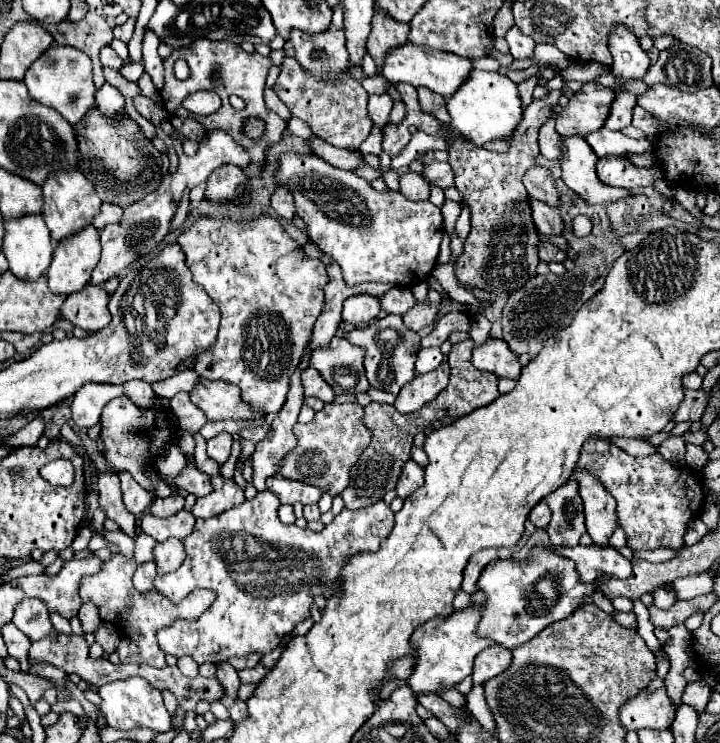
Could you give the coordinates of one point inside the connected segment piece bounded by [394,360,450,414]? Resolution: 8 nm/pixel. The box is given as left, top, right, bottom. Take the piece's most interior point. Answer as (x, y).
(425, 387)

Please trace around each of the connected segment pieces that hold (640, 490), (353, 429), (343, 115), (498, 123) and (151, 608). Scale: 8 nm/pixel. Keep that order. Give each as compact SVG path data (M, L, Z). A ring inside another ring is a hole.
M588 438L582 446L574 472L590 472L618 502L618 524L628 536L632 550L652 550L658 546L682 548L690 522L704 504L702 480L690 468L676 468L660 454L636 458L602 438Z
M332 402L326 404L324 410L316 412L312 422L308 424L296 422L292 432L298 444L282 458L278 474L318 486L330 496L338 496L348 486L350 468L356 464L358 456L370 442L370 430L362 424L362 414L364 410L358 402L344 402L344 404Z
M286 58L282 64L282 72L274 84L278 98L290 108L292 116L304 120L324 142L336 148L358 148L372 130L372 120L366 110L368 94L358 80L352 76L342 76L336 84L326 84L316 76L302 70L302 66L294 58Z
M474 70L470 78L460 86L460 90L448 100L448 112L452 116L452 128L458 130L464 138L474 142L476 146L484 146L492 140L512 138L514 130L522 122L522 100L518 92L518 84L514 84L508 76L498 72L480 72Z
M114 554L112 560L104 562L102 572L82 578L80 596L84 602L94 602L98 606L102 620L110 620L118 626L122 634L122 642L118 646L120 662L144 662L156 668L164 668L166 660L164 660L164 652L158 648L156 630L168 626L176 618L198 618L208 606L211 606L214 594L210 590L194 590L180 604L172 604L170 600L162 598L154 590L138 592L132 586L134 570L136 570L134 560L128 560L122 554Z

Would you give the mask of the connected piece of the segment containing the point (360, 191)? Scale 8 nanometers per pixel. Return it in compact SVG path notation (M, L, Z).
M282 152L278 156L278 170L274 172L276 186L284 186L294 196L296 214L306 220L308 236L326 254L330 254L342 268L346 284L360 282L384 282L400 288L412 288L430 278L432 268L438 260L438 250L442 242L442 214L432 202L410 202L400 192L376 192L362 176L334 168L326 160L300 152Z

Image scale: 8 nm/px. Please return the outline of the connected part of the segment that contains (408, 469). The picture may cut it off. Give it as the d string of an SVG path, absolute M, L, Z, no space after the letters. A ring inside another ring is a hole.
M408 460L408 462L404 464L404 468L402 468L402 476L400 476L394 492L396 492L398 498L404 500L404 498L408 498L414 490L418 490L422 484L424 484L424 468L418 466L416 462Z

